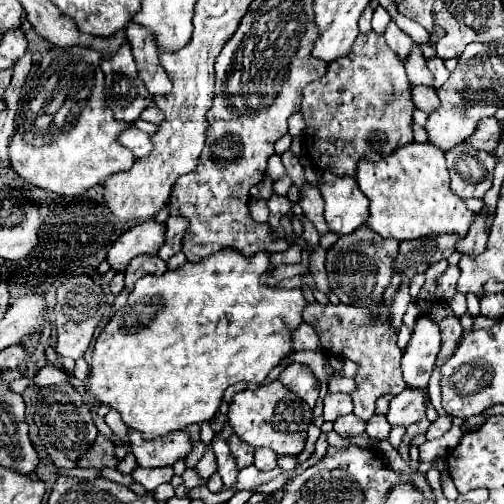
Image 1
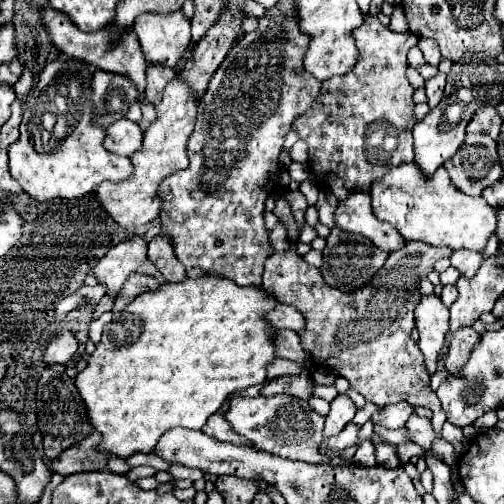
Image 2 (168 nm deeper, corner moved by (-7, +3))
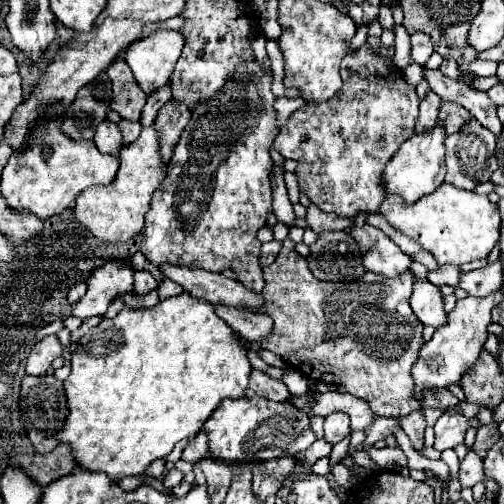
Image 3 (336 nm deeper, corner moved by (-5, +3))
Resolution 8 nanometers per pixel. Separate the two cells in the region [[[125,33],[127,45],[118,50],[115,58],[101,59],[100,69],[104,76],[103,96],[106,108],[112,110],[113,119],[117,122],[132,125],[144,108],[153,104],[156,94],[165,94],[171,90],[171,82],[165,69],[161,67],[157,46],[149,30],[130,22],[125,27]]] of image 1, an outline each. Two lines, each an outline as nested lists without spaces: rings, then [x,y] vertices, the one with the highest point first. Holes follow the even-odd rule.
[[[130,22],[125,27],[127,45],[131,47],[132,58],[136,63],[138,76],[148,94],[165,94],[171,90],[171,82],[160,64],[159,53],[152,34],[145,27]]]
[[[122,46],[115,58],[101,59],[100,69],[104,76],[103,96],[106,108],[112,110],[113,119],[117,122],[132,125],[144,108],[153,104],[154,96],[148,94],[138,76],[131,47]]]

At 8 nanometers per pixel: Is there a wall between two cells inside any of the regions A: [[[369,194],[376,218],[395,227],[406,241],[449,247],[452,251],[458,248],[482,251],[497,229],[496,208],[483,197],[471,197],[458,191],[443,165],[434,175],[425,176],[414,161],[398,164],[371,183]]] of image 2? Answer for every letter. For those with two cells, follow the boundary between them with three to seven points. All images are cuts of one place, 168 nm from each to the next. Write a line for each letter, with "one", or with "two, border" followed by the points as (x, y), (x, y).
A: one

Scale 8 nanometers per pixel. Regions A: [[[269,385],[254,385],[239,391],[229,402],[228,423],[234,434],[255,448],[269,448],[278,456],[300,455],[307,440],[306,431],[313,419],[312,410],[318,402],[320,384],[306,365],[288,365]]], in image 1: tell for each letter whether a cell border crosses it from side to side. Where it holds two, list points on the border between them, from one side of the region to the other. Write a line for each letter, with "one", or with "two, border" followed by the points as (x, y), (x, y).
A: two, border (278, 379), (287, 389), (297, 394), (312, 408)

